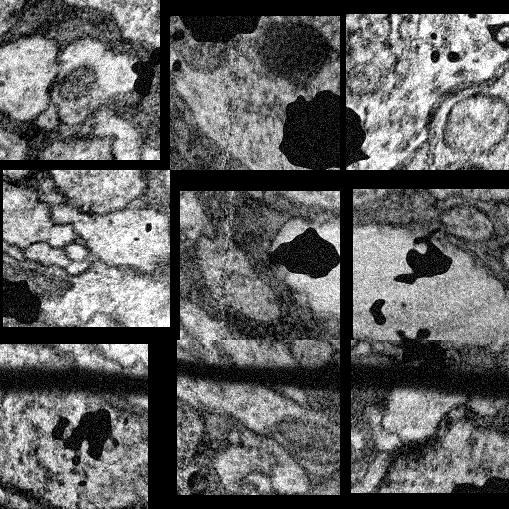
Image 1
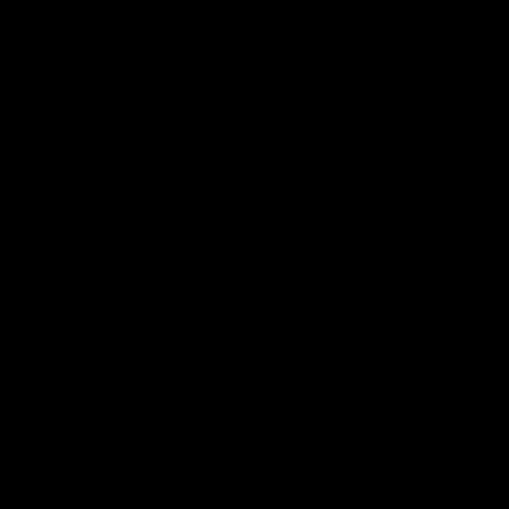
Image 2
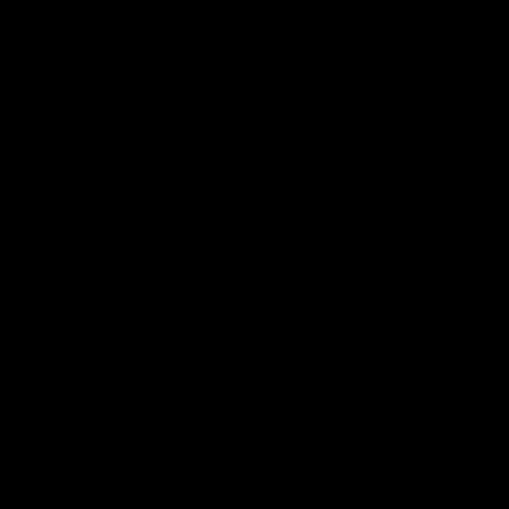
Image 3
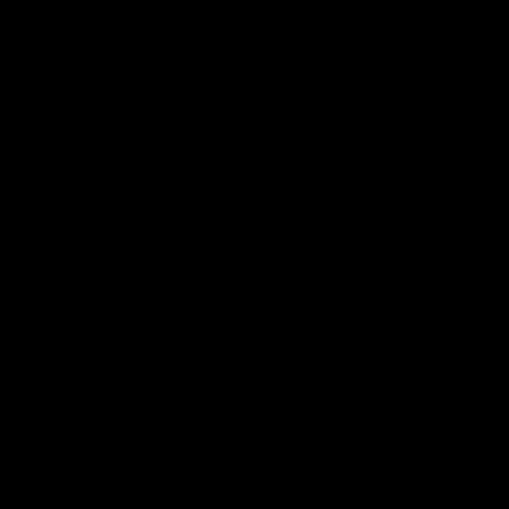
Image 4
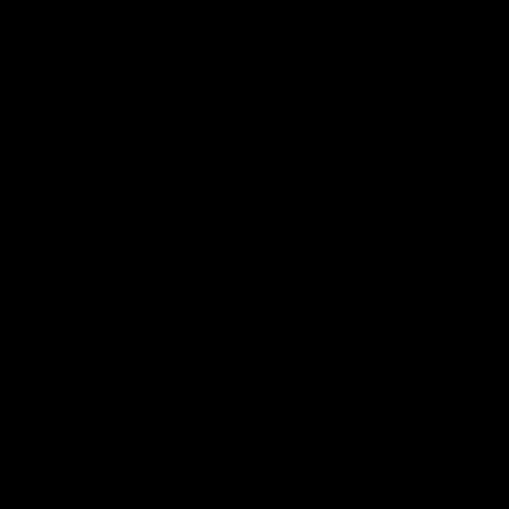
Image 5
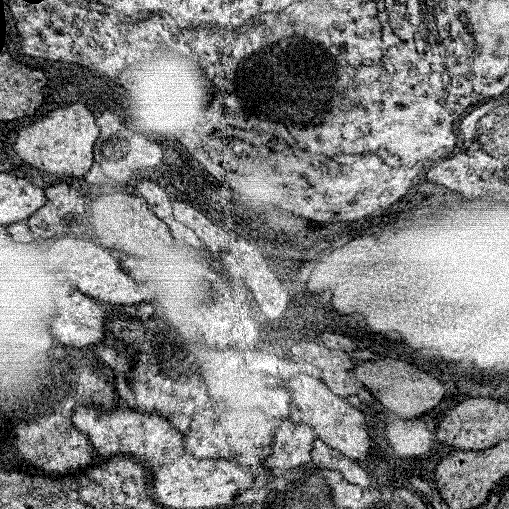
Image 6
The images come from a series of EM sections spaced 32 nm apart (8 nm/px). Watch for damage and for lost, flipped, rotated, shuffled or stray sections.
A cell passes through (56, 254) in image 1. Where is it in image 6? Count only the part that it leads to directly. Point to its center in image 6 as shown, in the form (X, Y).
(77, 320)

